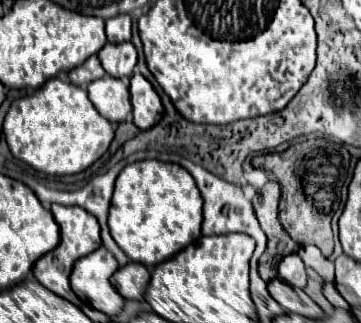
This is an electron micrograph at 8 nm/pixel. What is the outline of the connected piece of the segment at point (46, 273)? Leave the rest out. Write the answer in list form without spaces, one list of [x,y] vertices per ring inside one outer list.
[[[54,203],[54,205],[52,205],[52,215],[54,215],[56,223],[60,225],[60,233],[62,233],[60,245],[58,245],[56,249],[52,249],[48,255],[40,257],[40,259],[36,261],[36,265],[34,265],[32,271],[34,271],[34,277],[36,277],[48,291],[54,291],[54,293],[60,295],[62,299],[66,299],[66,301],[74,303],[76,307],[80,307],[78,297],[74,295],[74,291],[72,291],[70,285],[68,285],[68,275],[70,275],[70,271],[72,271],[72,265],[74,265],[80,257],[92,253],[94,249],[98,249],[98,247],[102,245],[100,225],[98,225],[98,221],[96,221],[94,215],[90,215],[88,211],[84,211],[82,207],[76,207],[76,205],[66,207],[66,205]]]

